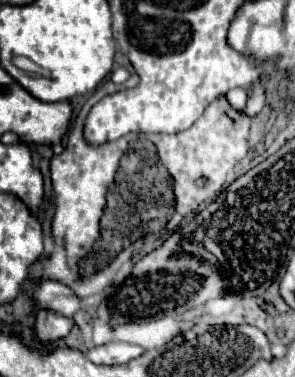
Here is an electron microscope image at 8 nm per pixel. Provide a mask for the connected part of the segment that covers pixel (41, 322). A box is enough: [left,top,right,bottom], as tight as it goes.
[35,310,73,342]

